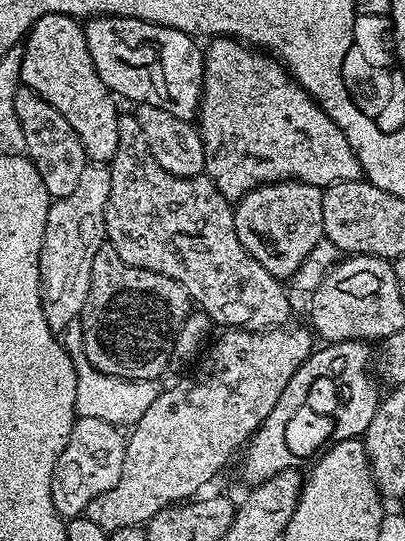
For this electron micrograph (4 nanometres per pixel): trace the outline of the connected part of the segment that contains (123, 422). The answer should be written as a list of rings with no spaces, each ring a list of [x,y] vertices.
[[[80,319],[71,322],[59,339],[65,345],[67,354],[71,354],[71,362],[75,362],[76,396],[75,406],[78,416],[100,418],[105,422],[116,424],[117,427],[127,428],[146,419],[150,413],[152,402],[155,402],[163,387],[160,379],[156,380],[127,380],[121,376],[103,374],[87,362],[87,350],[83,346],[83,326]]]

